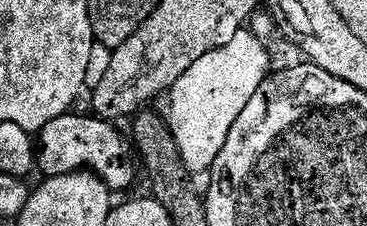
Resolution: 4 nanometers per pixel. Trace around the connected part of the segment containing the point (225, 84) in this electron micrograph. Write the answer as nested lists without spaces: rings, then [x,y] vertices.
[[[243,29],[235,33],[227,45],[199,57],[199,61],[195,61],[168,92],[169,128],[190,176],[204,176],[212,169],[215,157],[219,157],[219,149],[223,149],[227,141],[227,133],[231,133],[231,125],[239,121],[239,113],[247,109],[247,101],[255,97],[255,89],[259,89],[270,74],[269,51],[265,47],[268,46],[252,30]]]

